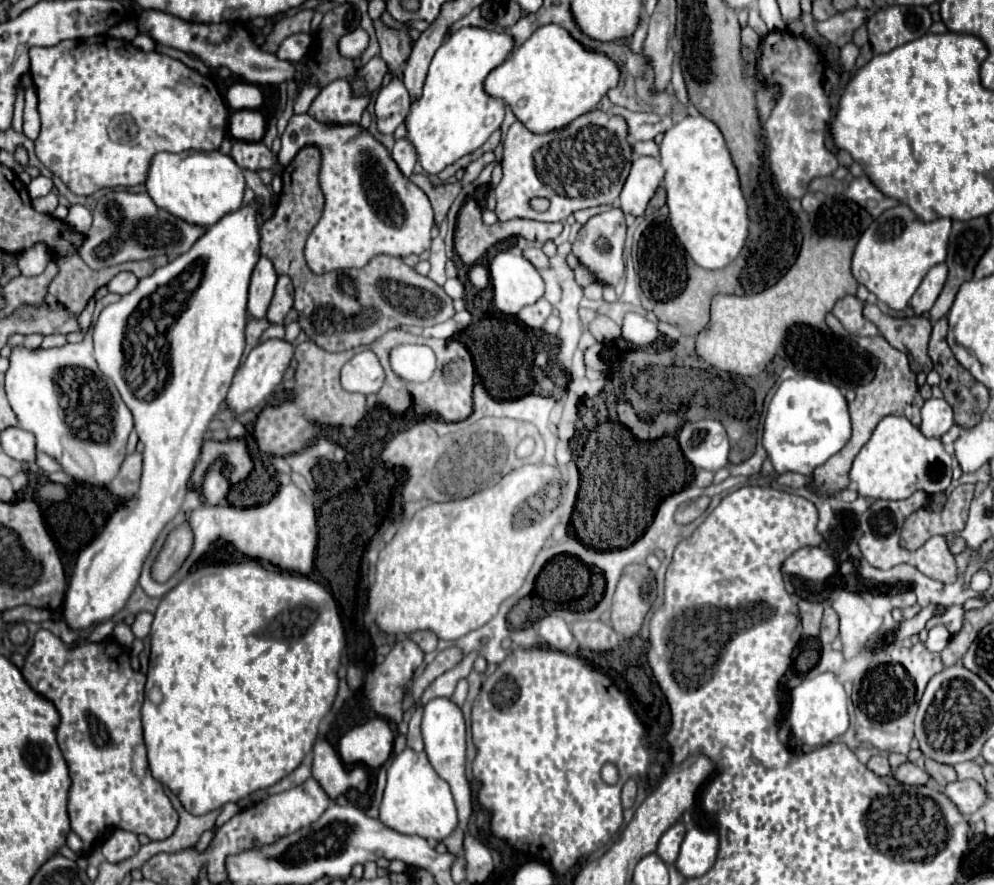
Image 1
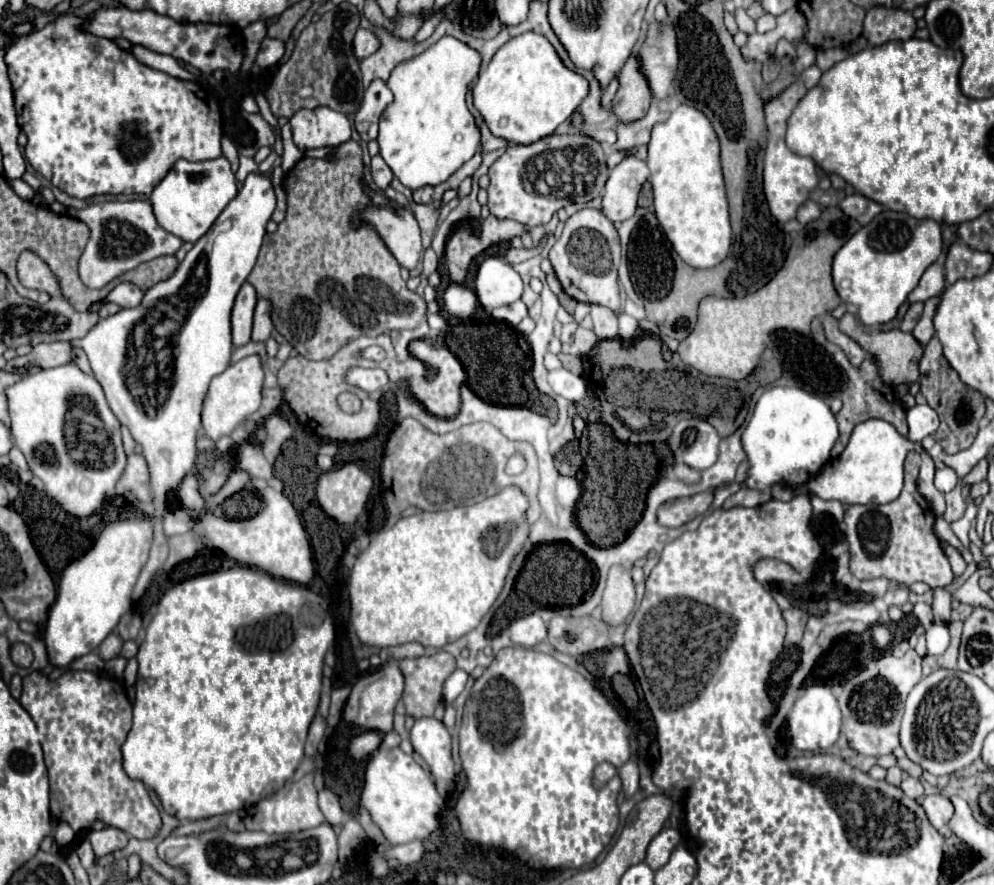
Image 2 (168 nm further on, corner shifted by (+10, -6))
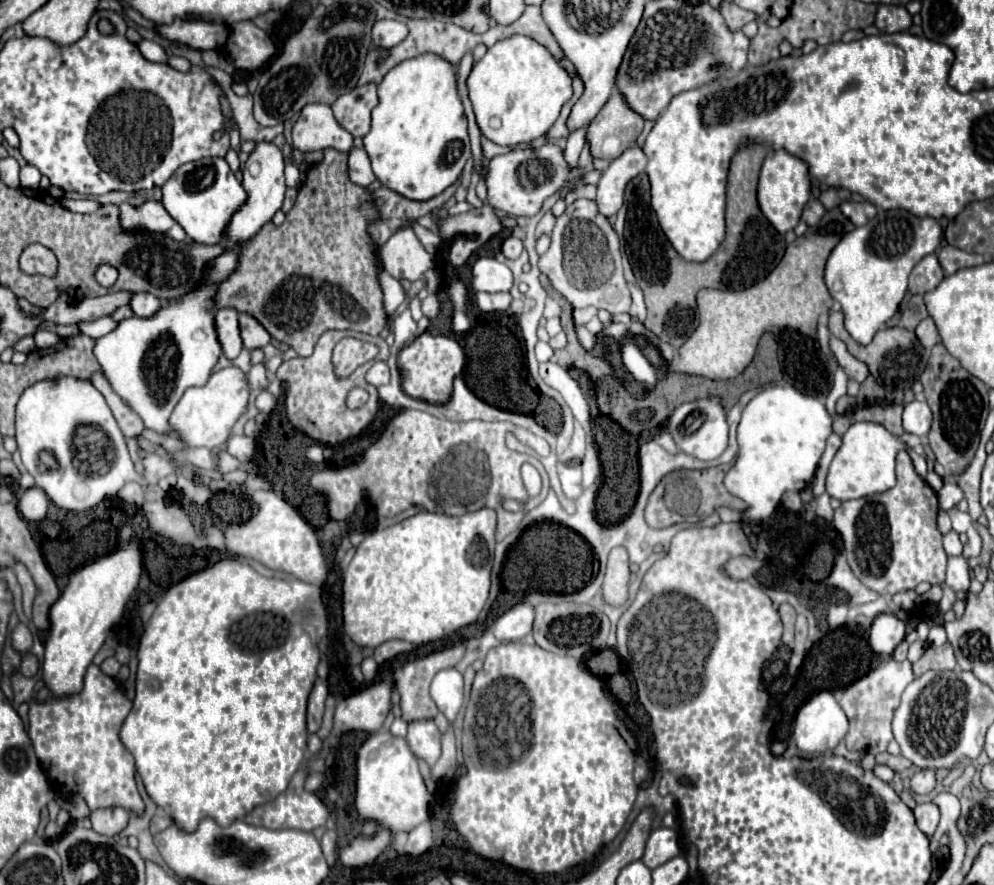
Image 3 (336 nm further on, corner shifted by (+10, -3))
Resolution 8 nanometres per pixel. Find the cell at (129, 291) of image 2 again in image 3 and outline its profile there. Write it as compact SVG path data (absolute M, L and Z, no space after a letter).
M132 292L130 298L130 308L134 310L136 316L148 316L154 314L160 308L160 300L154 294L146 294L146 292Z

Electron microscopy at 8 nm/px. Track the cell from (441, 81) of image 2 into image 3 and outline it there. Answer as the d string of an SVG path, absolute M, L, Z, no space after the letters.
M420 54L396 64L378 84L380 102L372 110L372 128L364 136L364 148L372 160L376 178L390 190L412 198L428 200L444 192L462 172L466 160L472 158L468 124L462 100L456 88L456 66L438 54Z

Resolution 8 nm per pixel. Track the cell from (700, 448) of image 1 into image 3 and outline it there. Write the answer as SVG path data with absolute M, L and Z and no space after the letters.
M710 396L710 400L698 400L698 402L686 402L682 404L670 418L668 418L668 430L678 446L678 450L698 458L698 460L714 460L718 458L726 446L728 446L728 424L726 424L726 412L720 406L720 402Z

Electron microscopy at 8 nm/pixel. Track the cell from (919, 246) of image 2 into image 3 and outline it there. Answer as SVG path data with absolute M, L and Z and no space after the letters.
M878 210L876 218L844 236L826 262L826 286L832 298L842 304L846 330L860 344L868 344L878 328L896 314L906 294L912 268L924 256L934 254L942 242L942 228L934 218L920 220L906 212L902 216L892 212L888 220L892 228L886 222L884 210Z

